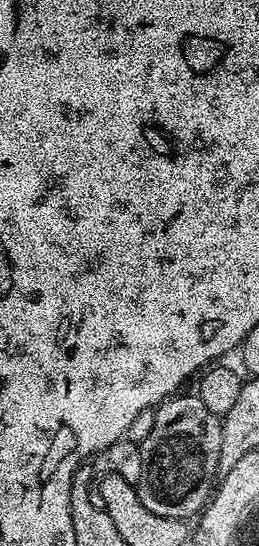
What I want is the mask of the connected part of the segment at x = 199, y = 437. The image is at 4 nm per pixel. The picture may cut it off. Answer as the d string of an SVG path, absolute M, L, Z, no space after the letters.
M172 395L154 410L155 422L139 445L141 475L137 488L141 503L156 515L194 518L201 502L209 499L219 473L223 422L198 395Z

